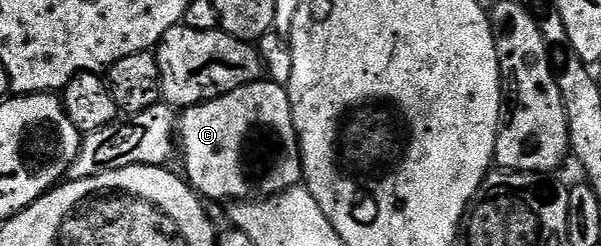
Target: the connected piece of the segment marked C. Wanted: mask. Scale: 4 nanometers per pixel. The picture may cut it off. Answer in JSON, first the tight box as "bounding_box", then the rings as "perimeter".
{"bounding_box":[179,83,303,200],"perimeter":[[[248,83],[207,103],[184,108],[179,115],[179,151],[185,154],[189,186],[206,200],[270,199],[303,179],[291,101],[280,83]]]}

